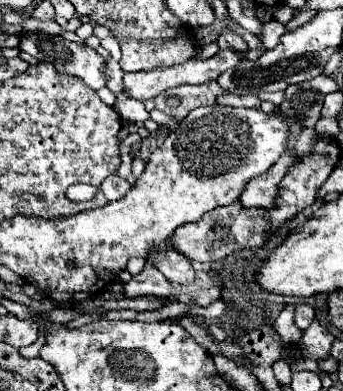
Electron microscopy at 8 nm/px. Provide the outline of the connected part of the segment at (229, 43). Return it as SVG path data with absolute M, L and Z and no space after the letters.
M222 29L222 33L218 35L218 45L220 49L236 49L236 51L244 51L244 55L248 53L246 41L232 29Z

